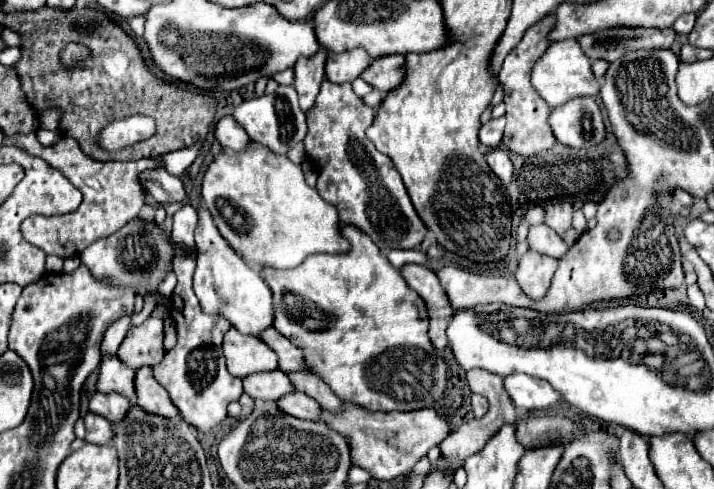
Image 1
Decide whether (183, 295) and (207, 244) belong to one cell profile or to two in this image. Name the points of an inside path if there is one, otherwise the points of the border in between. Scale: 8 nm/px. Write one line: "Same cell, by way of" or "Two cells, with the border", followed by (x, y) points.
Two cells, with the border (196, 207), (199, 222), (195, 229), (197, 264), (193, 273), (193, 289), (203, 311), (206, 314), (218, 314)

